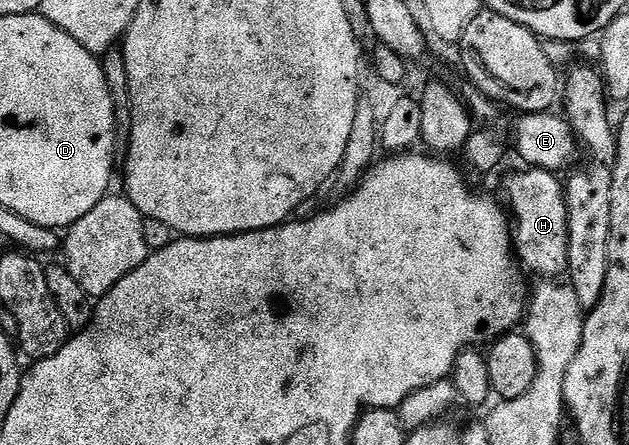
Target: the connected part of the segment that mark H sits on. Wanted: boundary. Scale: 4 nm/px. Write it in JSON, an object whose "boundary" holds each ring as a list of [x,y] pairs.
{"boundary":[[[521,170],[525,171],[518,175],[509,175],[505,179],[504,202],[515,220],[515,255],[526,272],[534,271],[541,275],[537,277],[553,281],[568,272],[566,184],[551,171]]]}

